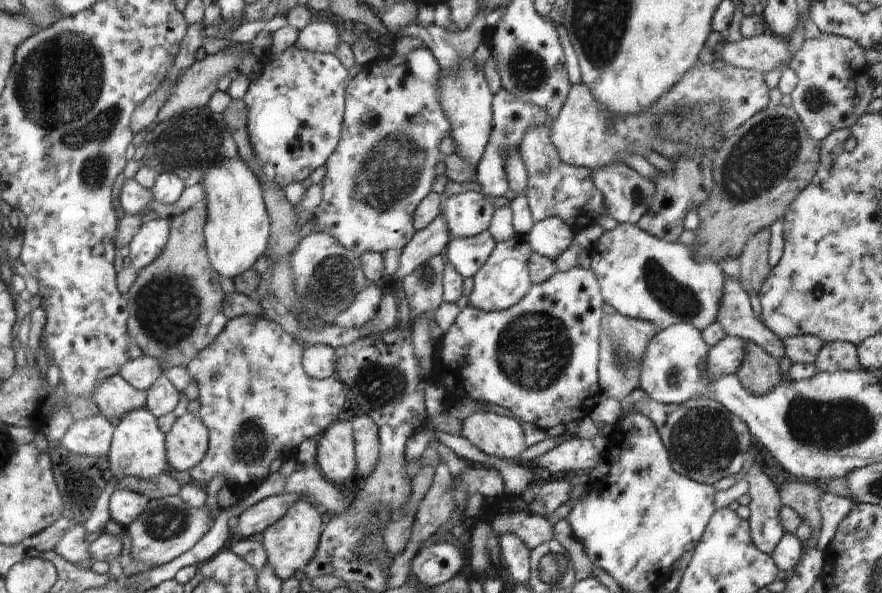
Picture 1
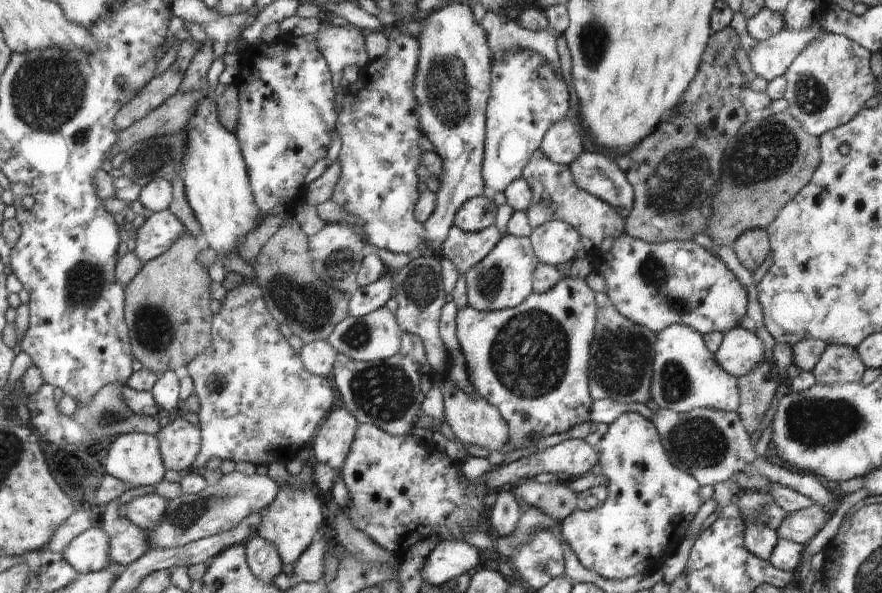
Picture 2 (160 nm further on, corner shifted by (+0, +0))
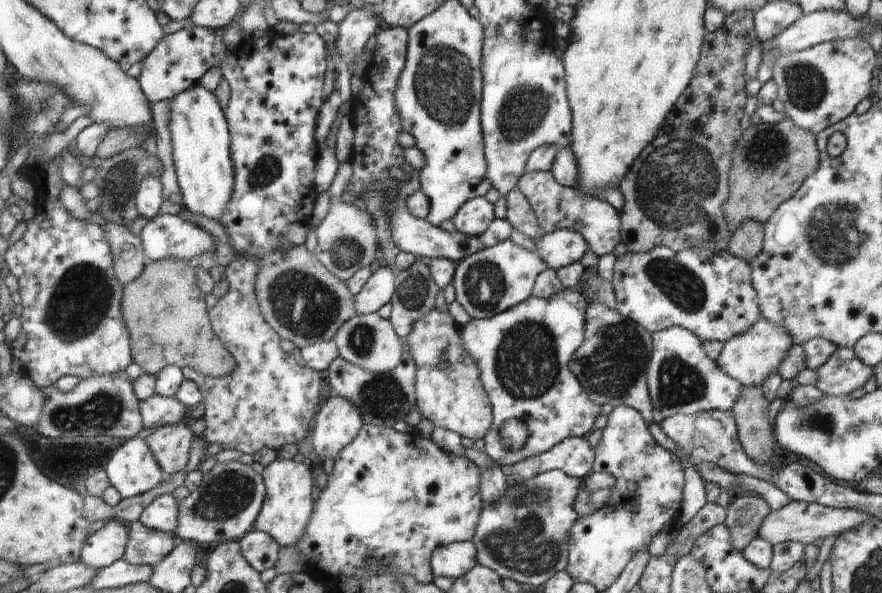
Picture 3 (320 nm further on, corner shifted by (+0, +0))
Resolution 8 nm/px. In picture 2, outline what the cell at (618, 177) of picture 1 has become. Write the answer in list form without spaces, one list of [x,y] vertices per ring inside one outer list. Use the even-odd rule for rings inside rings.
[[[582,151],[569,169],[577,187],[597,196],[627,218],[636,192],[614,160],[602,153]]]

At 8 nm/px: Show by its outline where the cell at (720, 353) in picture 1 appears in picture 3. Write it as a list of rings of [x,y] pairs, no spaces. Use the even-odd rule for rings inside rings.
[[[762,316],[748,332],[726,341],[715,361],[726,374],[738,379],[743,388],[760,387],[766,376],[779,369],[792,346],[794,346],[794,338],[789,332],[783,326],[775,325]]]

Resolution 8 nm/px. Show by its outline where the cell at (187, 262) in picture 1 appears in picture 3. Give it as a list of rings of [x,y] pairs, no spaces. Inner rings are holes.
[[[180,259],[148,261],[142,274],[124,284],[121,311],[130,331],[133,359],[143,372],[157,375],[165,366],[192,367],[206,377],[230,376],[236,363],[210,328],[210,317],[197,285],[194,263]]]

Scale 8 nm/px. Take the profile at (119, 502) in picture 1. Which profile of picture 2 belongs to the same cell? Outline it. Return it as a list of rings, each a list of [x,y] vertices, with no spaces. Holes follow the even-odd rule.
[[[156,493],[134,498],[126,504],[126,517],[142,530],[152,531],[162,522],[168,501],[169,499],[165,499]]]

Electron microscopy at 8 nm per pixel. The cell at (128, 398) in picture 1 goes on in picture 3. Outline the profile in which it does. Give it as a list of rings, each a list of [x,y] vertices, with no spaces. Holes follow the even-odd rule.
[[[152,395],[139,401],[139,411],[143,417],[143,428],[156,430],[160,426],[177,425],[184,418],[185,406],[176,397]]]

